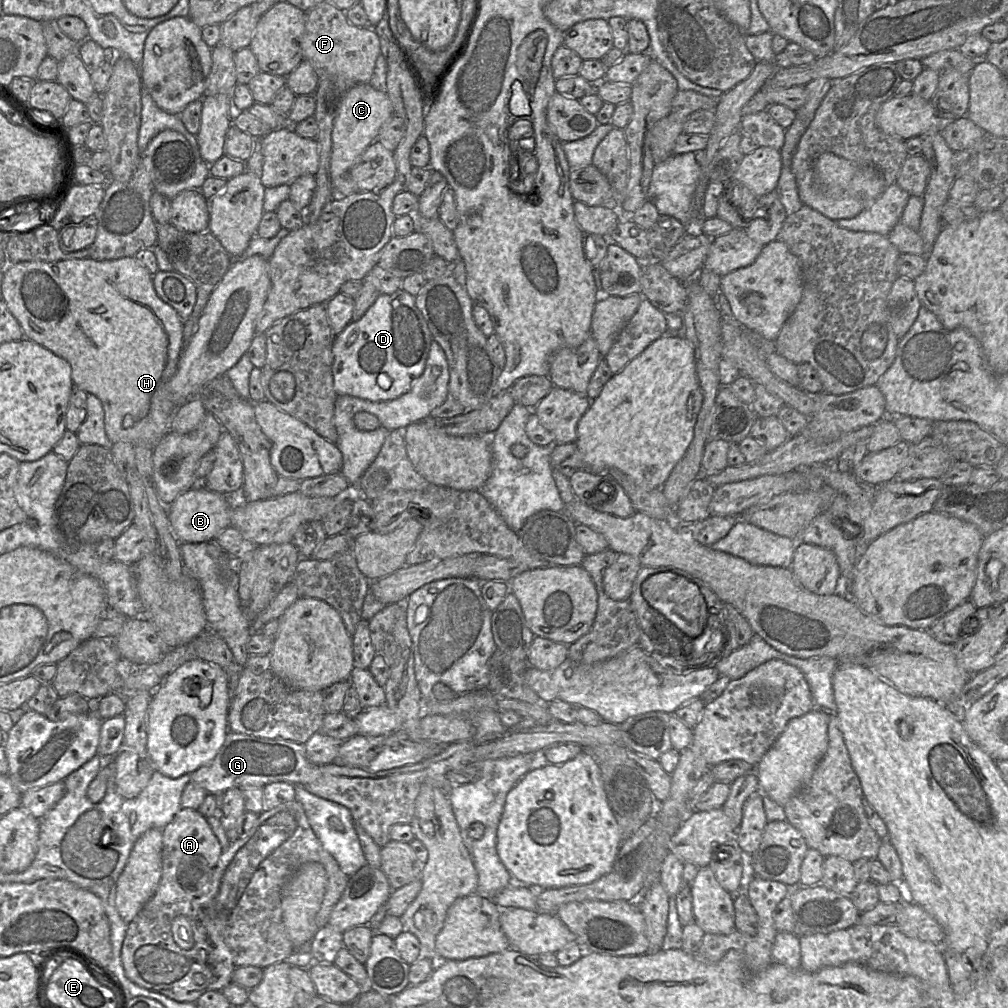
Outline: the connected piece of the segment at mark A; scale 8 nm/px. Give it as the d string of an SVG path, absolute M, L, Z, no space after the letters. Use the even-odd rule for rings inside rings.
M181 808L162 829L162 832L162 876L153 896L127 924L121 949L121 960L125 974L135 984L178 1002L196 1003L203 993L221 991L231 983L236 968L230 961L216 955L210 935L199 923L197 915L197 899L209 889L211 877L223 849L207 818L198 809ZM178 915L184 915L190 921L195 940L191 949L179 947L173 938L171 922Z

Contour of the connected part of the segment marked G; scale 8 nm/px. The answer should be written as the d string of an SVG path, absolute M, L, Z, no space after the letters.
M229 732L222 747L214 759L190 774L190 782L204 788L208 794L223 794L231 788L244 790L252 787L264 787L273 782L290 782L293 785L306 786L317 780L322 774L322 766L312 763L305 750L305 745L284 739L265 739L260 737Z

